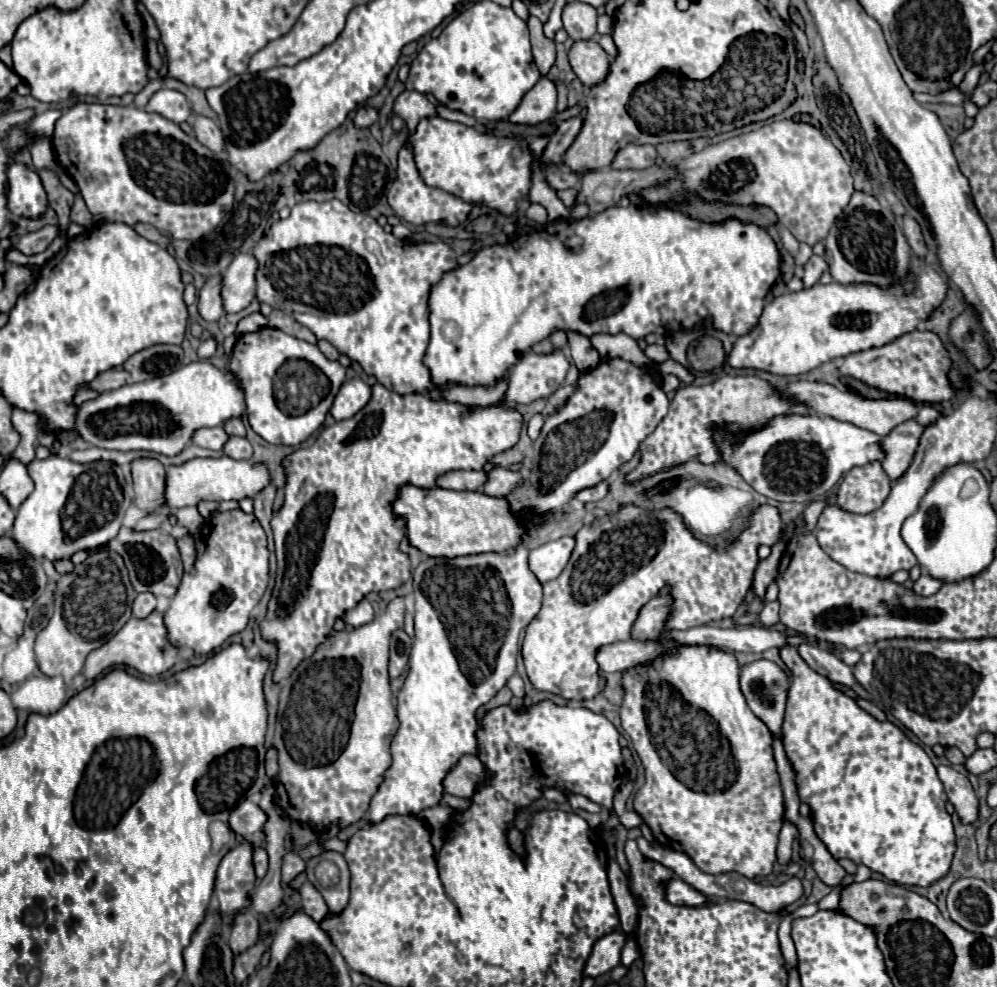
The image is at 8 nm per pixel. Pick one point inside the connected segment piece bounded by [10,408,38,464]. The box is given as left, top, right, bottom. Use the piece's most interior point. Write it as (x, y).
(25, 452)

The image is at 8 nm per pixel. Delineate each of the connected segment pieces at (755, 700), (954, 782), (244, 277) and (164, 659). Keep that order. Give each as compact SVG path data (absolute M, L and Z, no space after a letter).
M756 660L740 672L740 688L750 710L776 736L780 736L780 724L784 720L788 684L786 672L770 660Z
M938 766L938 776L962 822L974 822L978 818L978 798L970 780L952 766Z
M240 254L222 274L222 300L226 312L240 312L256 300L256 270L254 254Z
M152 612L152 616L144 618L144 620L136 620L136 618L130 618L124 628L112 636L112 640L108 640L108 644L100 646L98 650L92 650L86 658L86 664L84 664L84 676L88 680L94 680L96 676L102 674L102 670L110 668L110 666L130 666L130 668L136 668L138 672L146 674L146 676L158 676L158 674L164 674L168 672L178 660L178 652L176 648L172 648L164 636L164 622L162 622L162 614L160 612Z

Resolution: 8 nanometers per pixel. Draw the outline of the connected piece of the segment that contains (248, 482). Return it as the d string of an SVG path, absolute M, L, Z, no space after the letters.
M228 456L222 458L194 458L182 466L170 466L166 470L168 484L168 508L182 508L182 506L196 506L200 500L242 500L242 498L256 498L270 484L270 470L264 462L238 462Z

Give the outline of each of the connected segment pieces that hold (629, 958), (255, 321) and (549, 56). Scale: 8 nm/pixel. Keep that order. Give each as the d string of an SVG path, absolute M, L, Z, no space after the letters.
M628 938L626 944L624 944L624 948L622 948L622 960L620 960L620 964L628 968L638 956L640 956L640 954L638 954L638 944L636 944L636 940L634 940L634 938Z
M254 312L254 314L246 316L244 320L240 320L240 324L236 328L236 334L240 336L240 334L248 334L248 332L258 332L264 326L268 326L268 318L262 316L260 312Z
M534 16L528 18L528 28L530 28L530 42L532 42L532 52L536 66L540 68L542 74L548 72L548 68L554 64L556 50L554 50L554 40L548 40L542 32L542 22Z

